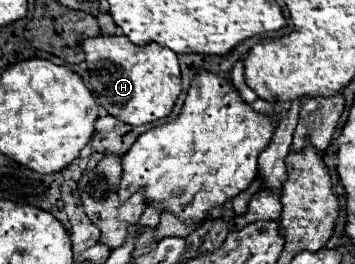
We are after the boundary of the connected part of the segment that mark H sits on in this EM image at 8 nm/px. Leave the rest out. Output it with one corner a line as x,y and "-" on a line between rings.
96,36
82,42
86,62
90,70
90,90
98,98
98,104
118,120
142,126
164,118
172,112
172,106
182,92
178,54
162,48
156,42
138,46
128,36

